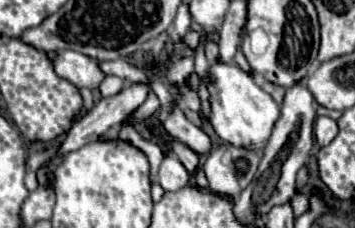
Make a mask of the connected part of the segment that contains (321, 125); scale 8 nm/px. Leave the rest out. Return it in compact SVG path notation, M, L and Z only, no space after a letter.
M317 116L313 132L315 132L315 138L317 138L319 146L327 146L337 136L339 128L337 128L337 122L331 120L329 116Z

